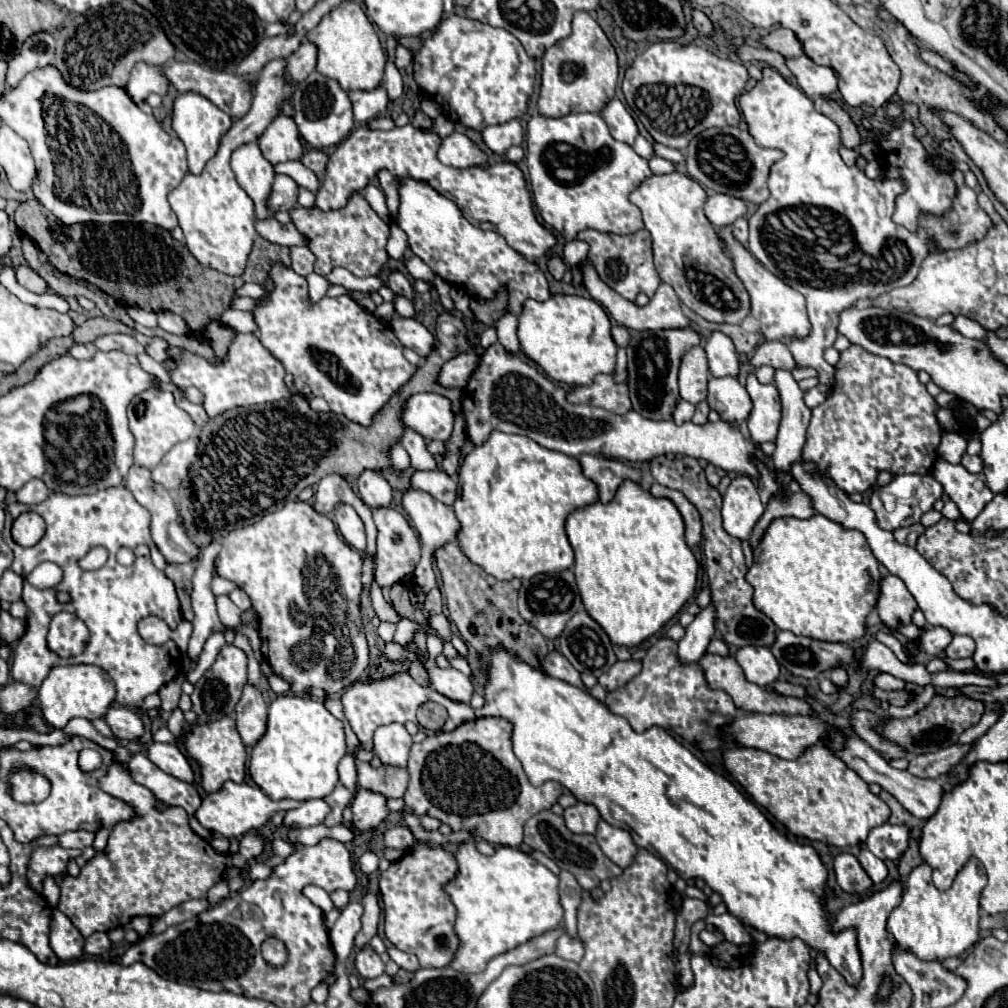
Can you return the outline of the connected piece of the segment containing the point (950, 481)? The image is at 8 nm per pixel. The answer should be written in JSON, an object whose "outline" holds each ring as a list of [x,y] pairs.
{"outline":[[[939,458],[933,466],[933,476],[941,482],[949,498],[959,506],[961,516],[967,522],[973,522],[985,504],[993,498],[983,472],[971,474],[961,464],[949,464],[947,460]]]}

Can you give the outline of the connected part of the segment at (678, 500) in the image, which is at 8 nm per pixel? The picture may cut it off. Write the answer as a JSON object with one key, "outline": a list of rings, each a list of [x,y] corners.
{"outline":[[[653,484],[651,486],[651,494],[653,496],[663,496],[663,498],[669,498],[681,512],[683,520],[685,520],[685,538],[687,538],[687,546],[693,548],[693,546],[699,546],[701,544],[701,538],[703,538],[703,526],[701,526],[701,516],[697,512],[697,508],[677,490],[671,490],[671,488],[665,488],[661,484]]]}

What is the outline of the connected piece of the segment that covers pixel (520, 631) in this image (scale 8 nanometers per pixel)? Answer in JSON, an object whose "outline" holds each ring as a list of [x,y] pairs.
{"outline":[[[447,542],[435,550],[437,570],[441,574],[441,592],[447,600],[449,620],[457,624],[461,638],[479,654],[485,656],[487,648],[505,646],[517,652],[527,664],[541,668],[545,654],[549,652],[549,644],[529,622],[523,622],[517,610],[517,592],[521,588],[519,580],[499,582],[489,576],[483,568],[475,566],[455,542]]]}

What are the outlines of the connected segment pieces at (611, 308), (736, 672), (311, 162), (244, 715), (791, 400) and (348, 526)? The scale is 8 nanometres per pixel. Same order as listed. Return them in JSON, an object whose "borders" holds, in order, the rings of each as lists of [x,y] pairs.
{"borders":[[[[583,268],[583,274],[585,274],[585,288],[593,296],[593,300],[597,300],[617,324],[621,324],[629,330],[665,330],[665,328],[685,328],[685,326],[689,326],[689,320],[681,312],[681,302],[675,294],[673,286],[659,284],[659,288],[657,288],[655,296],[649,300],[649,304],[647,306],[637,306],[635,302],[629,302],[623,296],[617,296],[617,292],[611,290],[597,276],[589,276],[589,268]]],[[[703,654],[703,658],[699,660],[699,666],[703,670],[703,676],[709,684],[711,690],[725,690],[737,708],[747,710],[747,712],[763,712],[763,714],[815,714],[813,708],[801,700],[801,698],[793,698],[793,696],[783,696],[775,690],[769,688],[761,688],[757,684],[751,684],[745,680],[741,666],[737,664],[737,660],[733,656],[717,656],[717,654]]],[[[309,150],[301,156],[303,166],[307,166],[309,170],[315,172],[315,176],[319,178],[319,182],[323,182],[323,170],[327,170],[327,154],[323,150]]],[[[245,684],[243,696],[235,706],[235,722],[247,746],[253,746],[263,736],[267,728],[267,706],[257,686]]],[[[775,370],[775,386],[781,394],[783,418],[777,434],[777,448],[773,452],[773,466],[777,472],[777,482],[791,482],[789,468],[801,458],[801,448],[805,444],[805,432],[809,426],[811,410],[803,402],[803,392],[789,370]]],[[[339,504],[335,508],[335,526],[351,548],[365,550],[365,528],[363,528],[361,518],[351,506]]]]}

